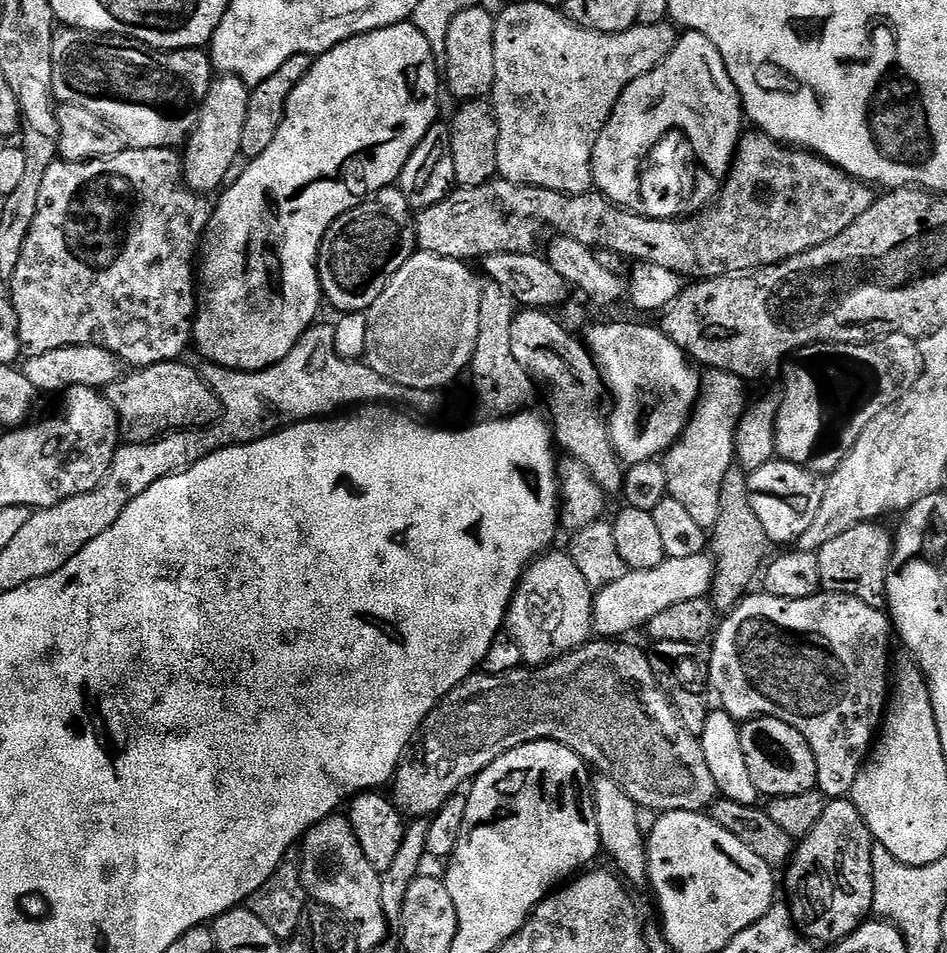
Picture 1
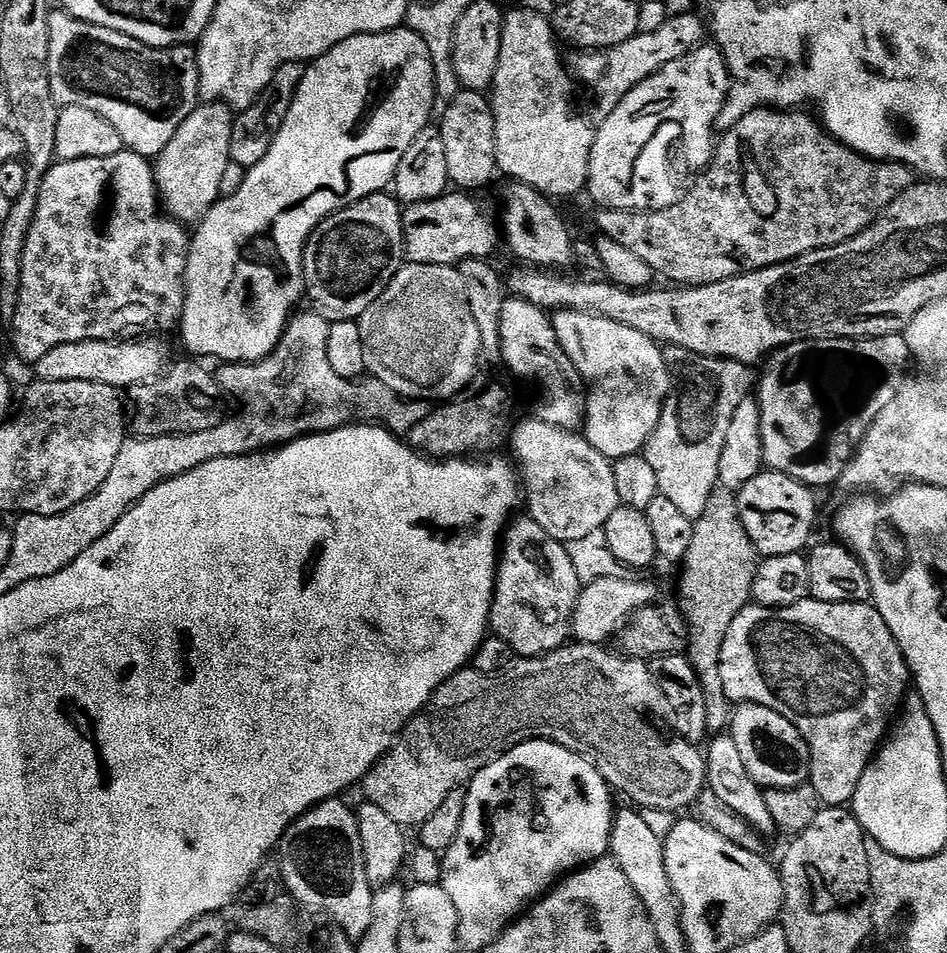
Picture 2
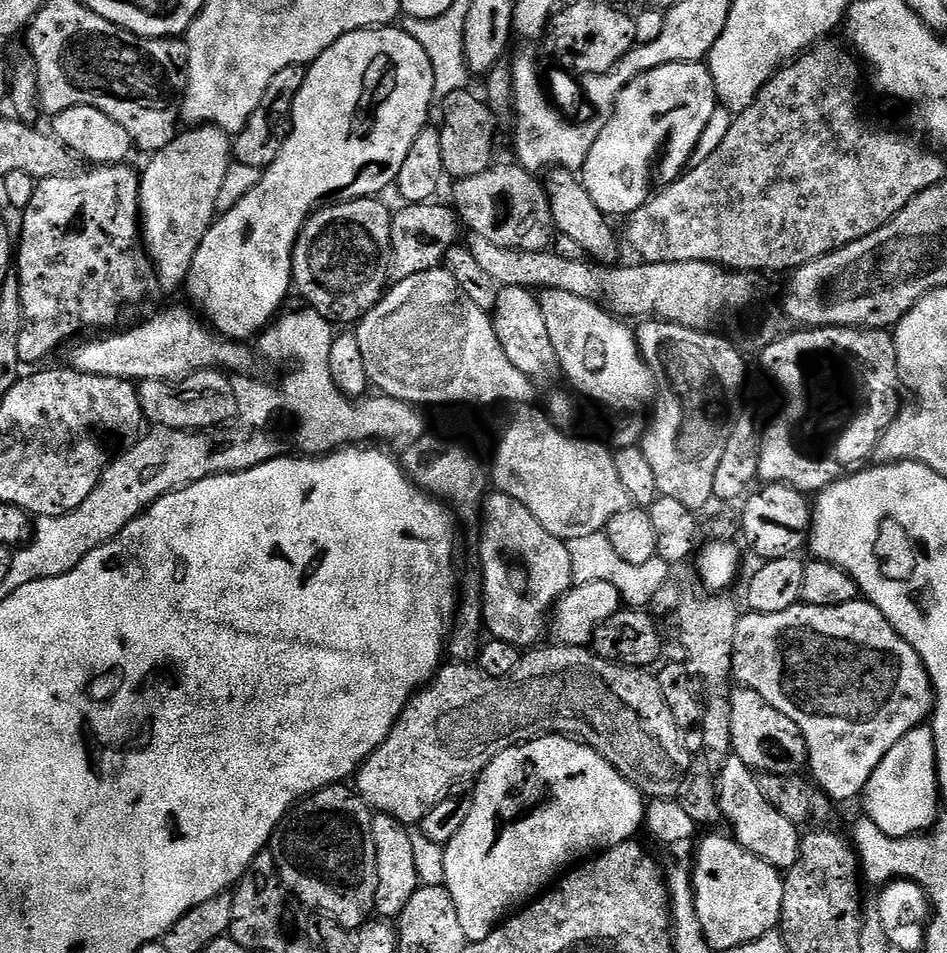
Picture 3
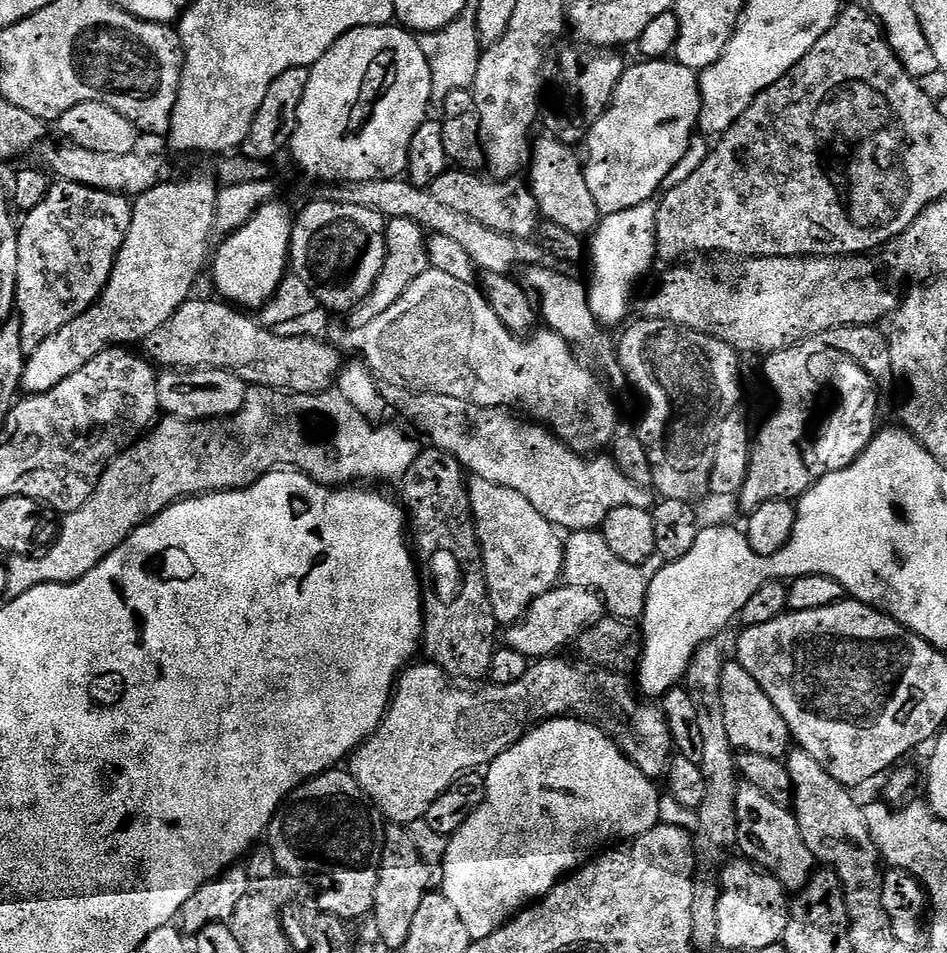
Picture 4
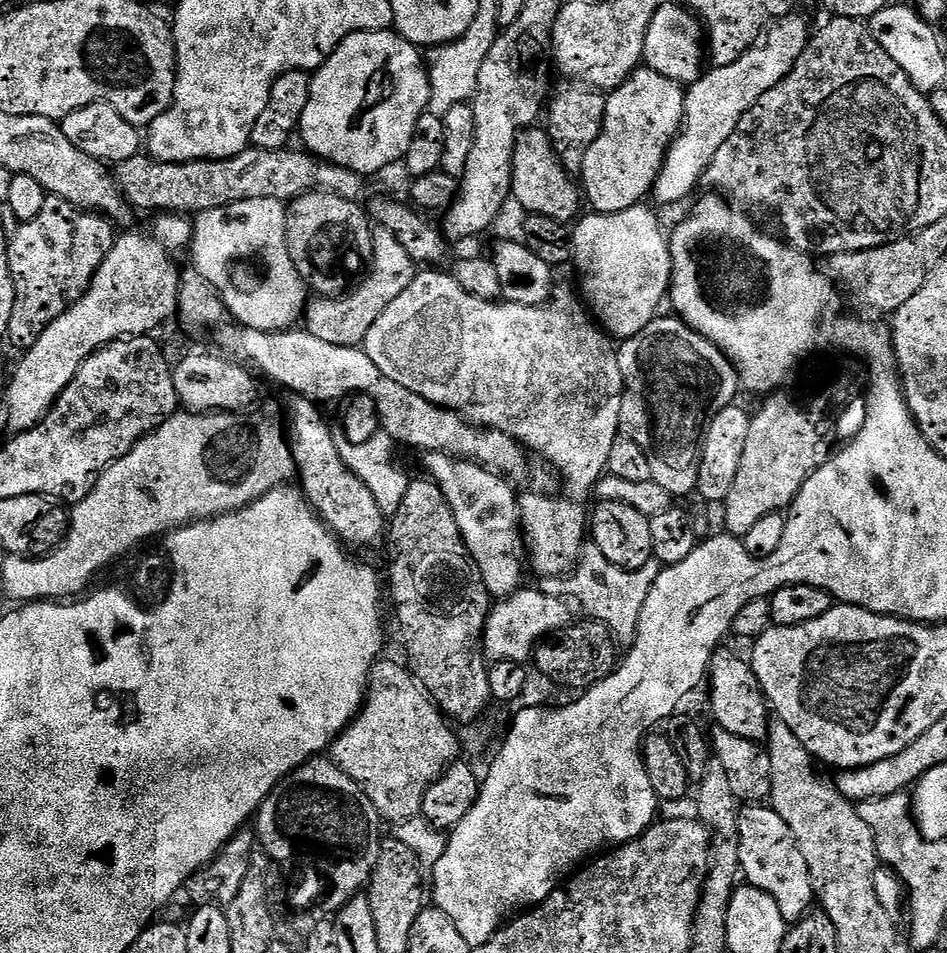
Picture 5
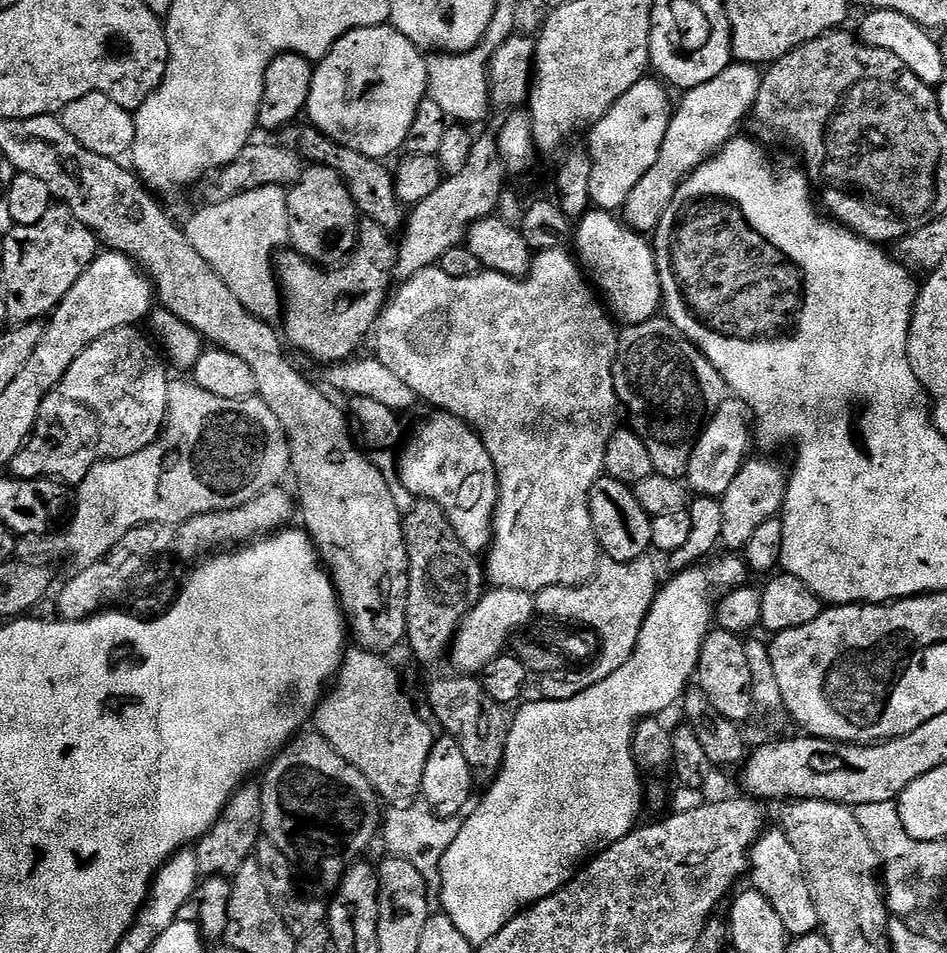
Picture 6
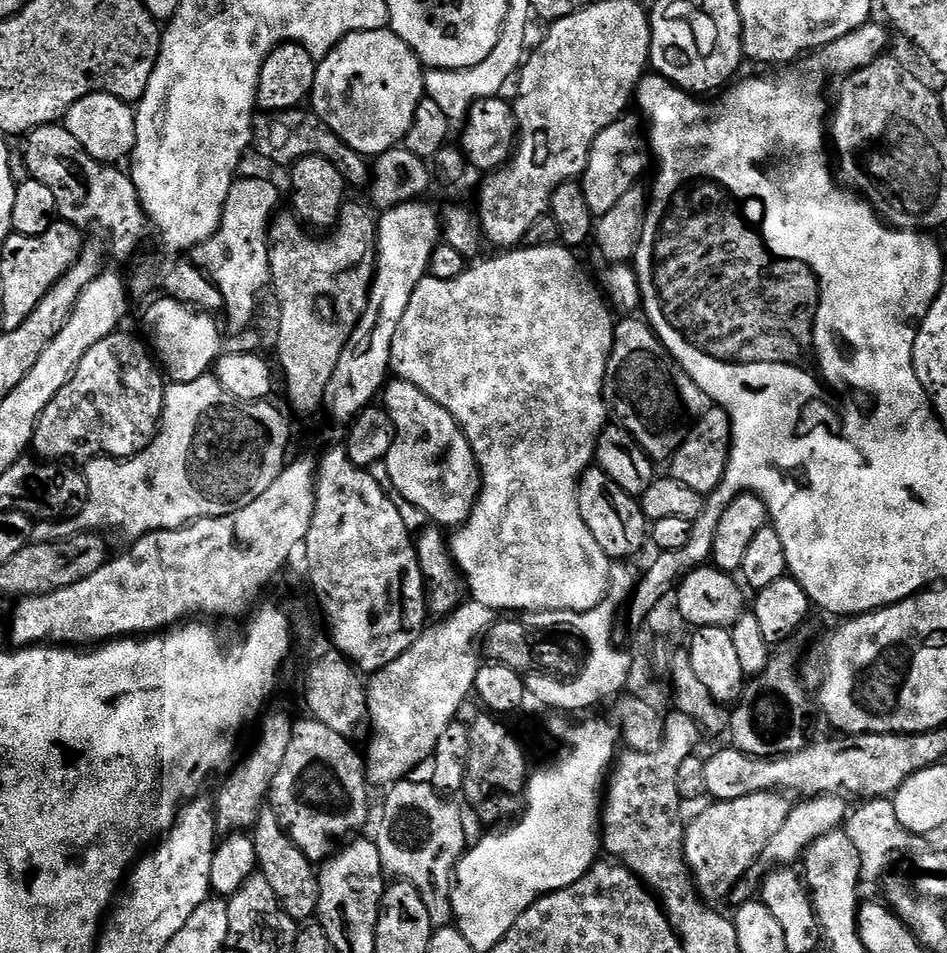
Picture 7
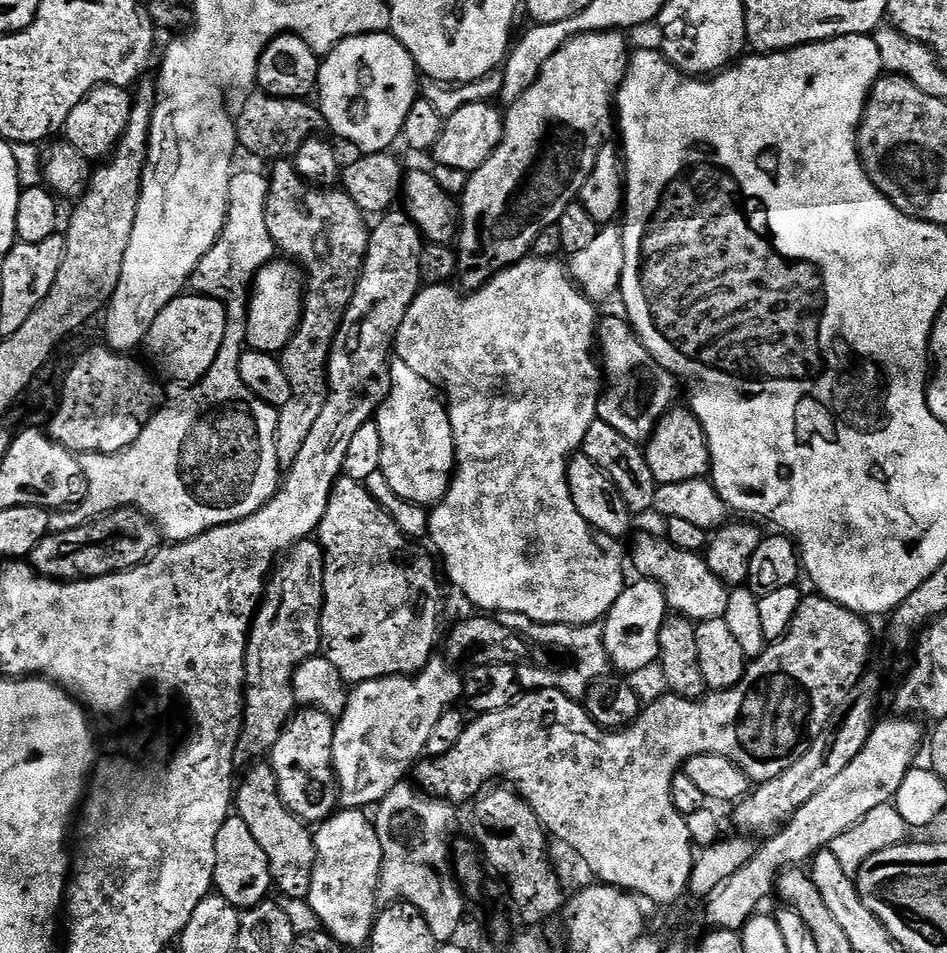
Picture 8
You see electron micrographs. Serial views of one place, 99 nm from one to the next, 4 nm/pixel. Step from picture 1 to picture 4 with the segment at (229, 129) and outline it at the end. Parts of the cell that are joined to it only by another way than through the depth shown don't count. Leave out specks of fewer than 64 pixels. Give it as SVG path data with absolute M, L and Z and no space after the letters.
M172 180L169 184L155 184L148 192L135 197L130 230L126 230L126 238L118 250L112 273L100 297L82 315L74 318L74 322L66 322L66 326L62 326L58 334L50 334L50 338L46 338L46 342L42 342L38 350L27 353L20 382L21 389L27 395L41 396L43 392L48 392L58 386L58 382L70 378L70 374L78 374L78 370L82 370L86 362L90 362L107 348L139 345L190 299L193 295L192 287L195 286L200 271L203 268L205 271L206 261L210 256L208 239L214 236L214 210L218 188L215 183L212 184L207 184L204 180Z

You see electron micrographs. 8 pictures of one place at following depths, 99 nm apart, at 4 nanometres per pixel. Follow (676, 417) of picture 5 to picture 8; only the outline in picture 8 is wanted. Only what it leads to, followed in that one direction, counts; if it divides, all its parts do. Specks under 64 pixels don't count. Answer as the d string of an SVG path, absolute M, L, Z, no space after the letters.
M623 315L608 316L598 324L598 356L602 361L602 380L606 385L606 392L616 400L629 404L629 408L601 407L599 419L606 421L618 434L622 434L634 444L643 445L651 439L660 420L667 412L677 407L676 384L677 377L671 376L662 367L655 369L656 376L652 373L654 361L652 356L642 346L642 342L636 337L636 331Z

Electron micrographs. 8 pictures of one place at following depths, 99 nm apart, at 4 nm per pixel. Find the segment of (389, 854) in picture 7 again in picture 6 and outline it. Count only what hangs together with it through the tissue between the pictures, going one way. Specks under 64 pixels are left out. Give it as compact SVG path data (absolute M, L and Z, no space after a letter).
M423 802L413 803L403 808L389 807L382 820L382 840L389 849L391 855L402 858L422 874L422 878L428 883L428 899L436 902L440 899L440 867L446 850L450 850L450 842L458 838L461 821L453 818L443 820L441 816L435 816L431 808Z

